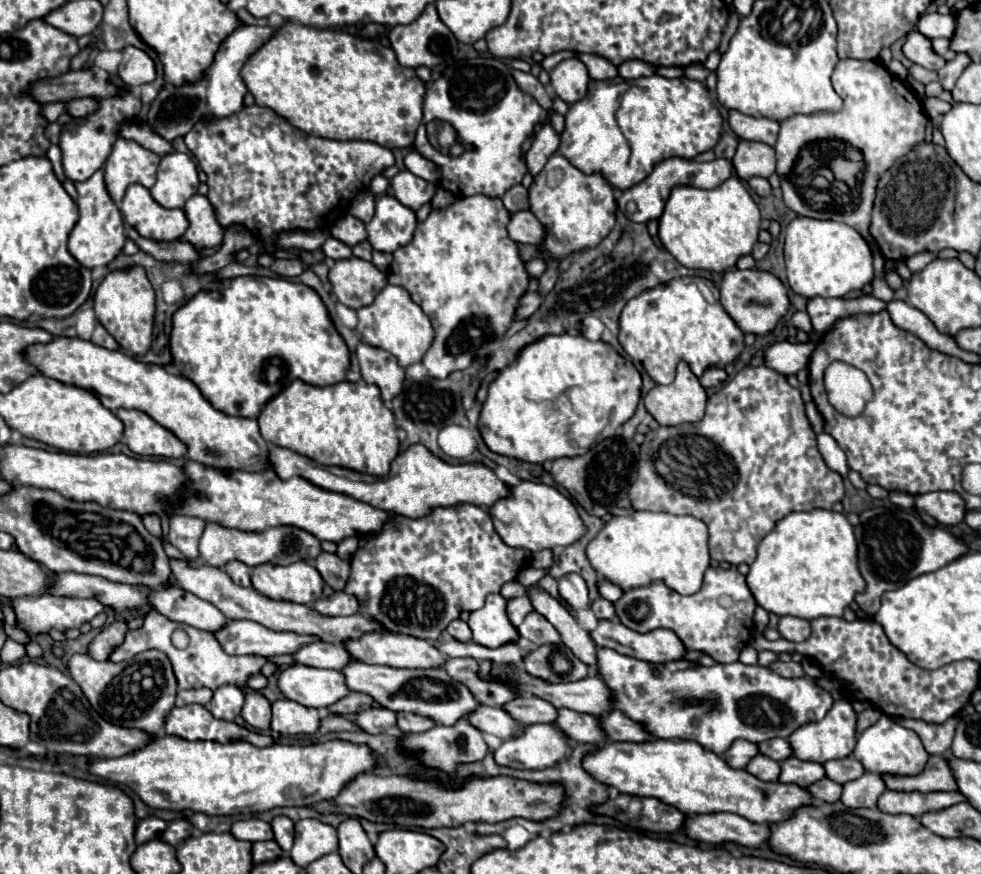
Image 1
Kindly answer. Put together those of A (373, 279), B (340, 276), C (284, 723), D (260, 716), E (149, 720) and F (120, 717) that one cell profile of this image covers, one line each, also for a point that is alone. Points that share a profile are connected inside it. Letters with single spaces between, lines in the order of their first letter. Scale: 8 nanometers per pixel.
A B
C
D
E F

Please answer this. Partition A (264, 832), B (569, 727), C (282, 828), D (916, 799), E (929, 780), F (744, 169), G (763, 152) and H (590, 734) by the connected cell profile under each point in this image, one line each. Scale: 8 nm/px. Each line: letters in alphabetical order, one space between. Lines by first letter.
A
B H
C
D
E
F G

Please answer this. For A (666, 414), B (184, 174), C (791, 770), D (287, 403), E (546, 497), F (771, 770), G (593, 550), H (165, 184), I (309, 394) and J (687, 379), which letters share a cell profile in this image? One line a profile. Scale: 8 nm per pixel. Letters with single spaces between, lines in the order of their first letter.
A J
B H
C
D I
E
F
G

